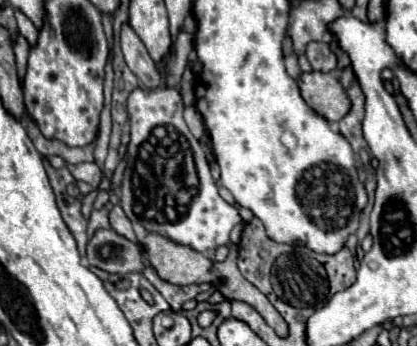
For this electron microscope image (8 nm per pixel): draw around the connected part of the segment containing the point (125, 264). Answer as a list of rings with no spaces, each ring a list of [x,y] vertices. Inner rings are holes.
[[[99,229],[87,243],[87,261],[107,273],[131,273],[143,271],[145,263],[141,257],[141,247],[113,229]]]

